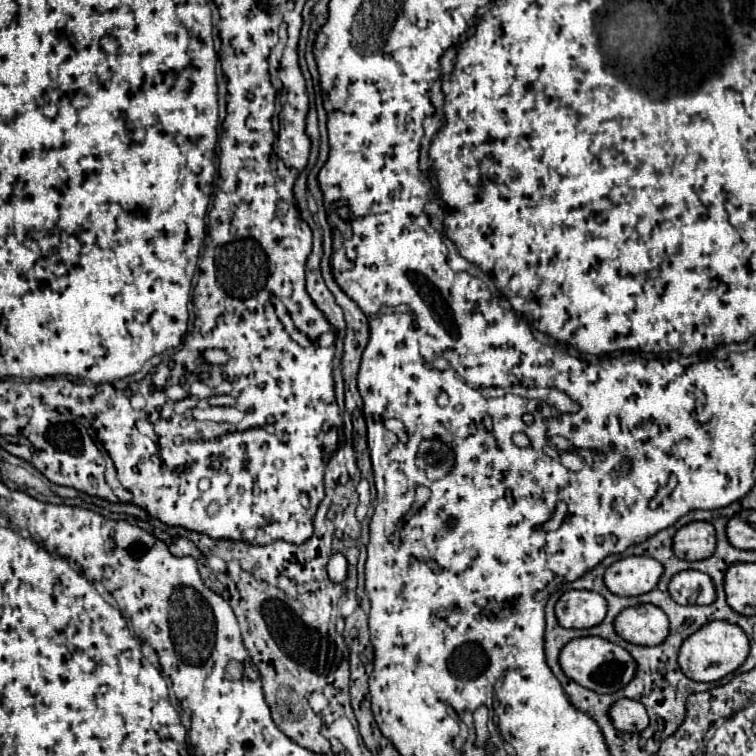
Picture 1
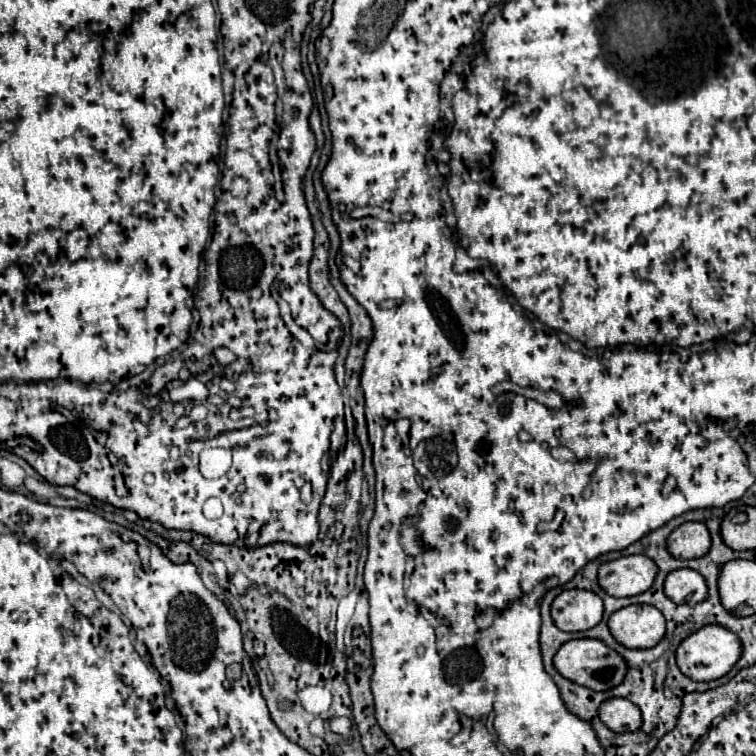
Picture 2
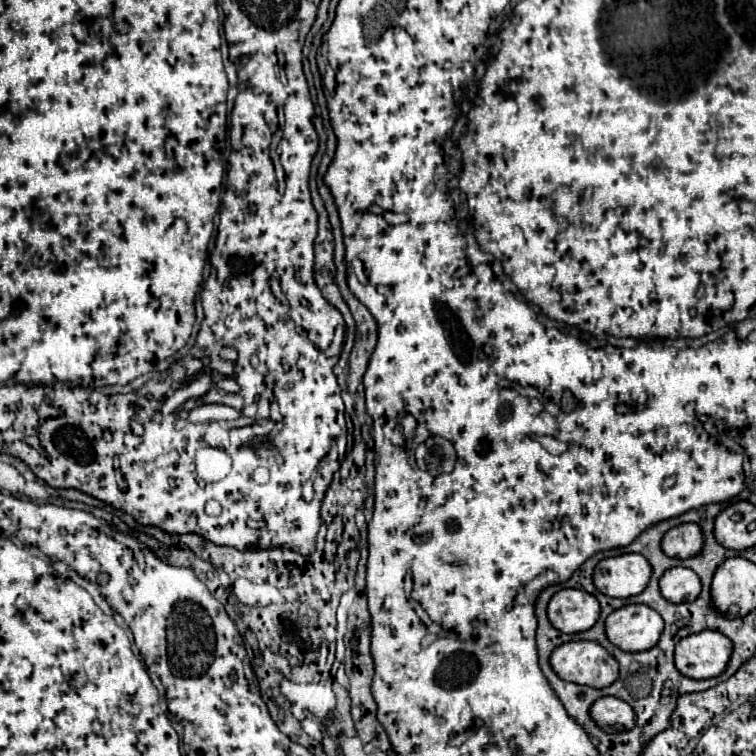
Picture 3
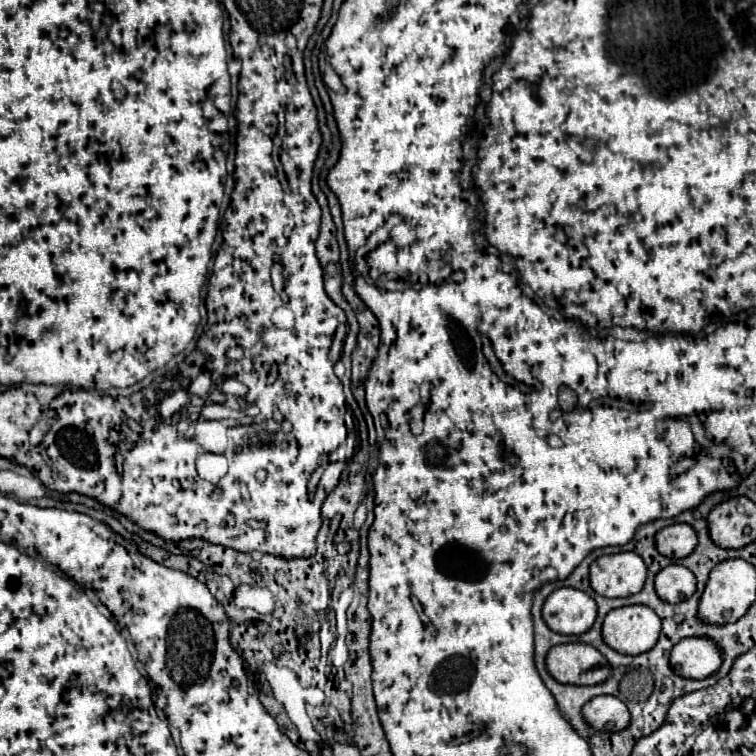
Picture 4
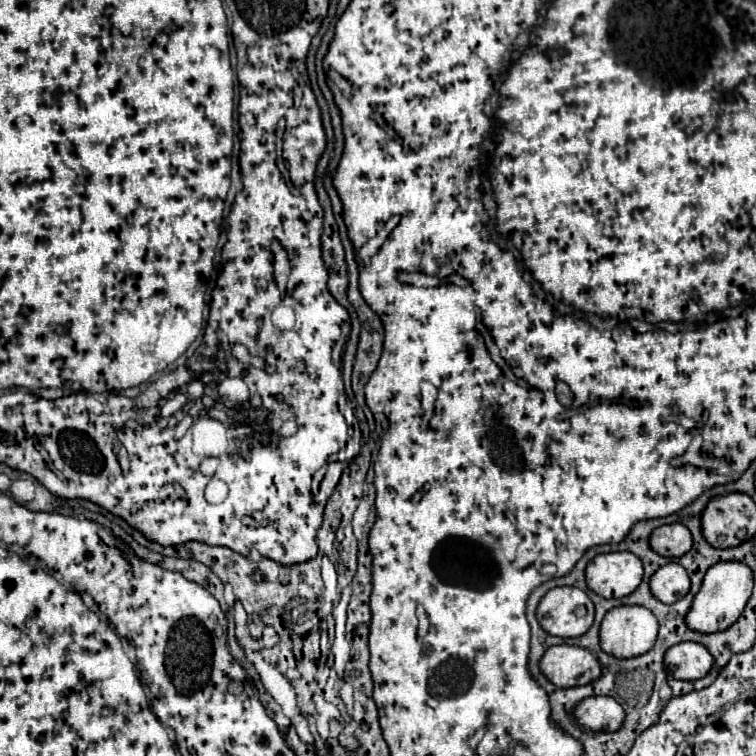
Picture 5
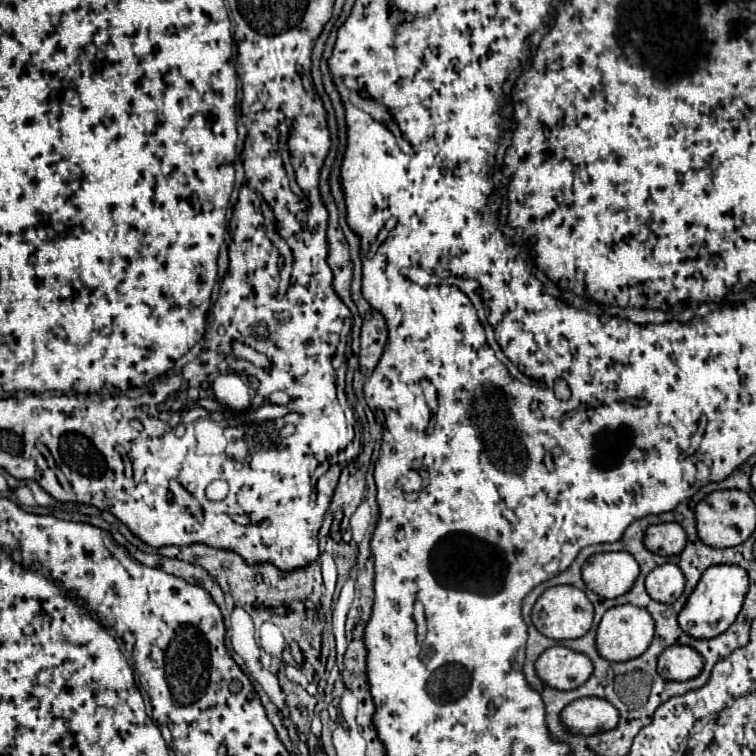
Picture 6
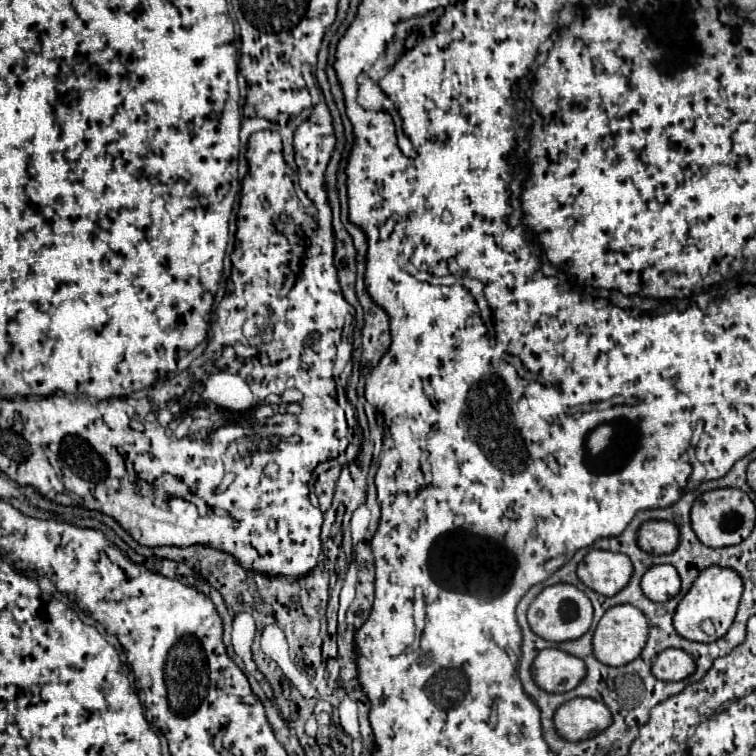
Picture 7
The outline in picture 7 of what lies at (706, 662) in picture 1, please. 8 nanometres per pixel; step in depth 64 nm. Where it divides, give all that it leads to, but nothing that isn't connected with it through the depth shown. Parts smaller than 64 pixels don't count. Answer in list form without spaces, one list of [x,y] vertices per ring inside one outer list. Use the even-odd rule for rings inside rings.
[[[668,648],[660,652],[652,664],[652,674],[658,680],[684,680],[688,678],[696,666],[692,664],[692,658],[678,648]]]

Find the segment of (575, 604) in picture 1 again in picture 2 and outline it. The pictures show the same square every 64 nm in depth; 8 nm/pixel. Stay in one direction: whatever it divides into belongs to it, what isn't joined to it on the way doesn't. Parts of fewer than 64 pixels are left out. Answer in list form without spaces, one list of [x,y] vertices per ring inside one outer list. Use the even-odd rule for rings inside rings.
[[[564,590],[560,592],[552,606],[550,614],[554,624],[564,632],[582,632],[594,628],[604,614],[600,596],[588,590]]]

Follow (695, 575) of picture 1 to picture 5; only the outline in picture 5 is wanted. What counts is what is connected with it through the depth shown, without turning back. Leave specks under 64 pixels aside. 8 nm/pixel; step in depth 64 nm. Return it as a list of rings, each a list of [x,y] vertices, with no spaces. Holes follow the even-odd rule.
[[[676,562],[660,566],[650,578],[650,592],[656,600],[664,604],[674,604],[682,596],[688,594],[690,580],[684,568]]]

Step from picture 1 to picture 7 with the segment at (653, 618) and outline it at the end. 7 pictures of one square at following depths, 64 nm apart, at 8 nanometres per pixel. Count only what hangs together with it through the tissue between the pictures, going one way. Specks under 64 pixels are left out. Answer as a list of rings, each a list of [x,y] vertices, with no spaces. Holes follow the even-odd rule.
[[[630,604],[612,606],[612,608],[606,610],[606,614],[600,618],[600,622],[594,630],[592,652],[594,652],[594,658],[600,660],[606,666],[624,666],[624,664],[628,664],[628,662],[632,662],[634,658],[640,656],[646,640],[648,640],[646,616]]]

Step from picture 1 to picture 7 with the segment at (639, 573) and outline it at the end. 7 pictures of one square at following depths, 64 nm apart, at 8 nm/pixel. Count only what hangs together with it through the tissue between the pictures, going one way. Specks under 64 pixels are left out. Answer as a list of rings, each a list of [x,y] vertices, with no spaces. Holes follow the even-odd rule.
[[[590,550],[578,564],[578,578],[602,596],[614,596],[628,584],[632,576],[632,562],[620,552]]]

